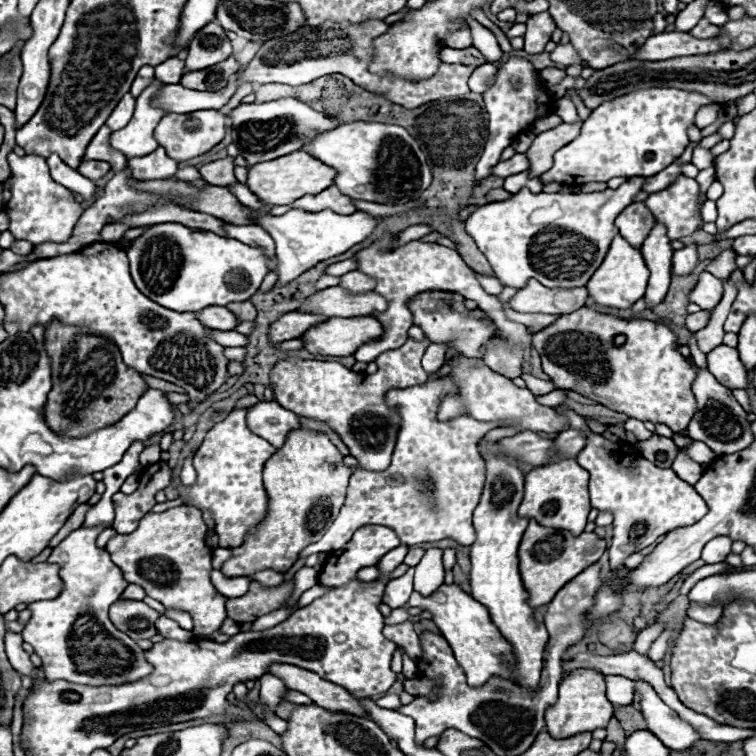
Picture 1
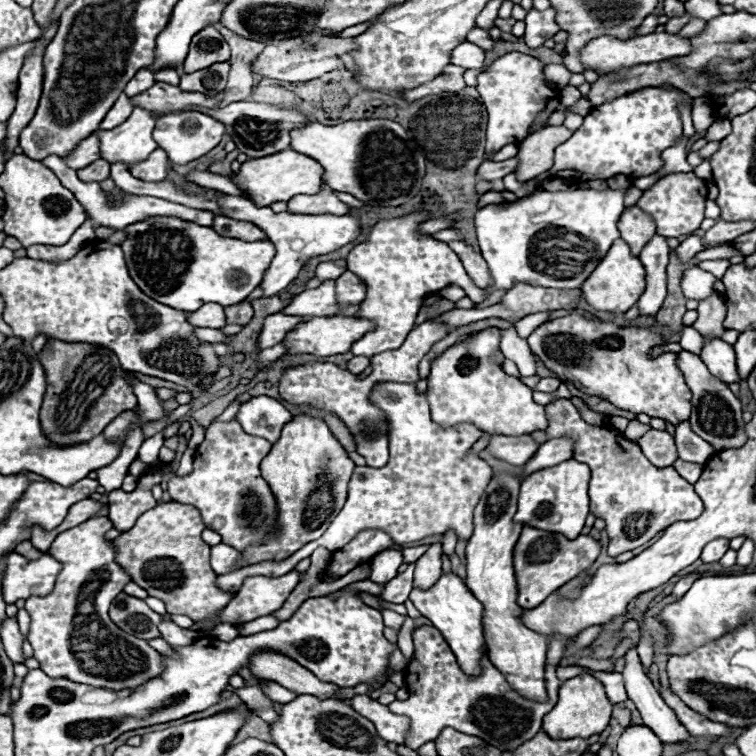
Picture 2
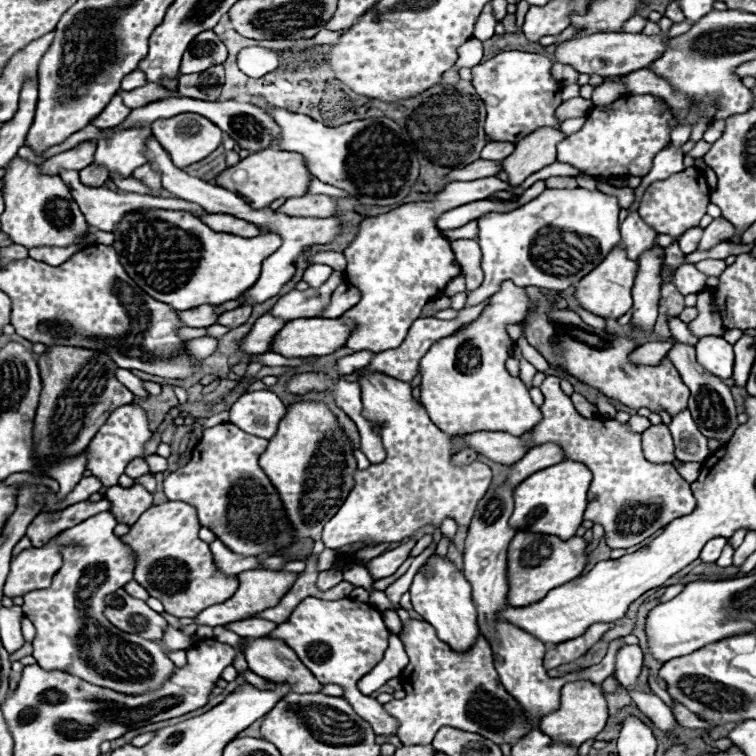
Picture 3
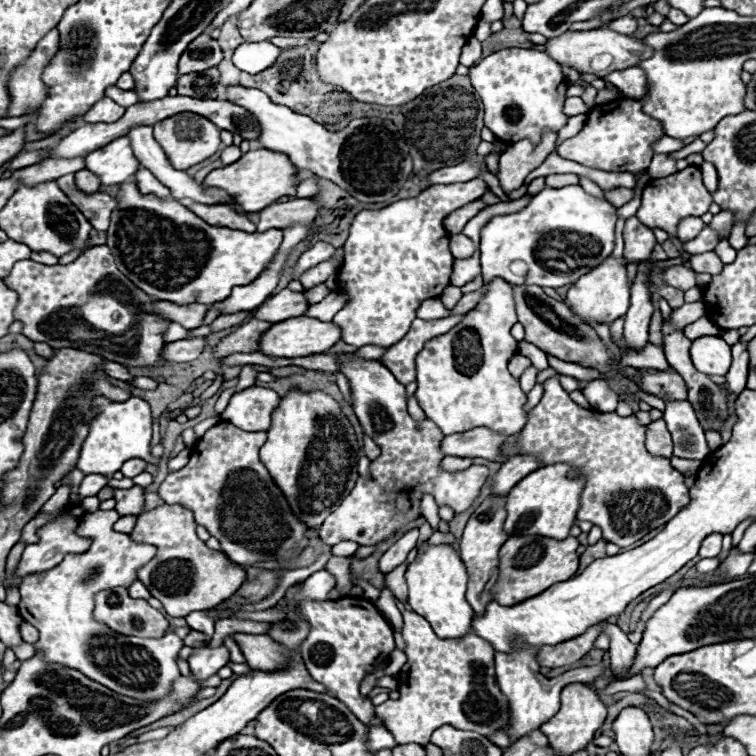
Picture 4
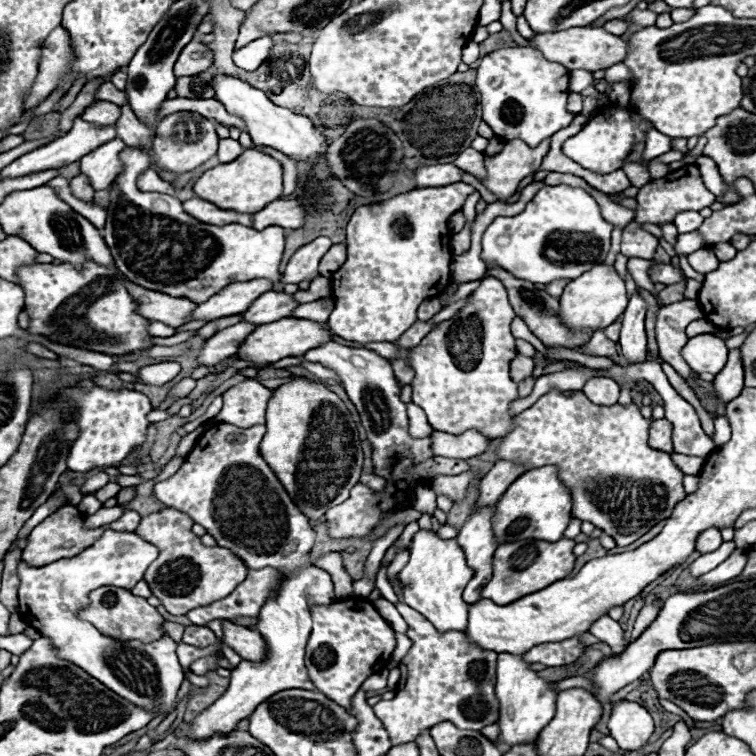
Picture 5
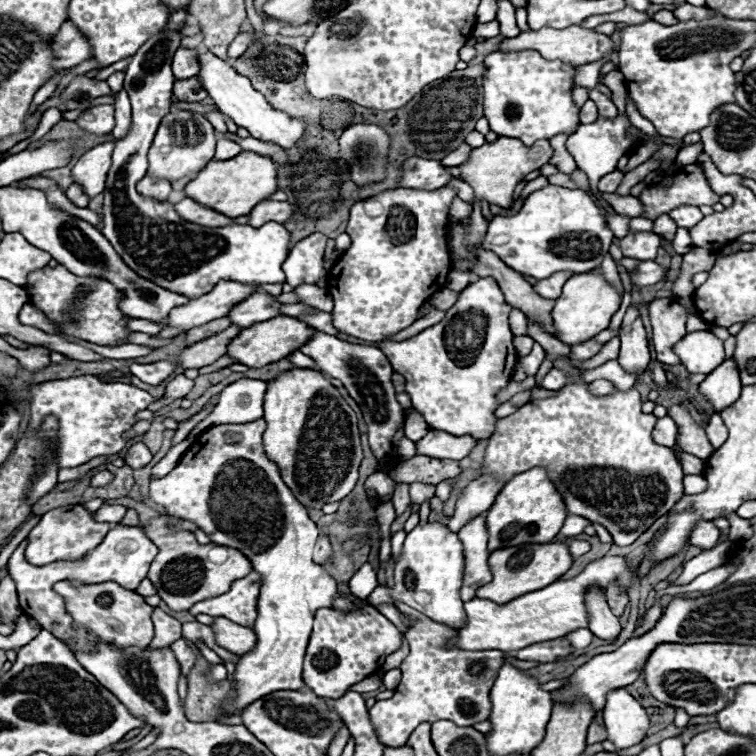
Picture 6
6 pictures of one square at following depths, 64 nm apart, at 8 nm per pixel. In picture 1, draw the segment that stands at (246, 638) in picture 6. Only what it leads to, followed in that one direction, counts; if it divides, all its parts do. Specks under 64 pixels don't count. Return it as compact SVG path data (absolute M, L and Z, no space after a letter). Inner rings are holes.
M272 664L270 674L276 674L278 678L284 680L284 684L290 690L310 696L318 706L324 706L326 710L336 710L344 714L360 714L362 718L368 718L364 706L354 696L350 696L342 686L322 680L318 674L310 670L290 666L290 664Z

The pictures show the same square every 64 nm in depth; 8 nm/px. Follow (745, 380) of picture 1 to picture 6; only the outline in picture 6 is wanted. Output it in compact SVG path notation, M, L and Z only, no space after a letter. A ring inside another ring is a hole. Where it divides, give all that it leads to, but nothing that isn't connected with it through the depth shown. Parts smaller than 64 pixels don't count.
M706 330L686 334L674 346L674 352L680 356L684 368L690 374L710 374L726 358L724 342Z

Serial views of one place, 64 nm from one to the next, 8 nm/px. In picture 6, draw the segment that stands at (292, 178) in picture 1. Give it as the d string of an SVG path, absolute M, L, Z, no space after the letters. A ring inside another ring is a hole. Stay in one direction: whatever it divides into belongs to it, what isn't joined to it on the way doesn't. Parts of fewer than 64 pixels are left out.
M240 152L230 160L208 162L208 166L190 184L186 184L184 190L188 198L228 214L230 218L236 218L250 214L252 206L260 204L260 200L268 200L274 192L278 192L278 172L268 156L260 156L256 152Z

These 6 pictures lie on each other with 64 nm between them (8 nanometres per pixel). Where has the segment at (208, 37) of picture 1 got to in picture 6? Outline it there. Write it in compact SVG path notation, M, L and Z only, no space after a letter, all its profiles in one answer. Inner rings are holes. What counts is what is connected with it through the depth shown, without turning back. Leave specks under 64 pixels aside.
M178 48L172 60L172 72L174 78L192 78L200 72L200 60L198 60L198 50L196 48Z

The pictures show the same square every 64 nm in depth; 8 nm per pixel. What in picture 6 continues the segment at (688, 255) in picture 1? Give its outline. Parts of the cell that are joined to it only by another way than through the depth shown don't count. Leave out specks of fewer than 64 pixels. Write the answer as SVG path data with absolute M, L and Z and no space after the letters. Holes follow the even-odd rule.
M680 206L670 212L670 218L678 224L678 228L690 230L692 226L696 226L696 222L700 222L700 218L704 218L704 214L694 206Z

